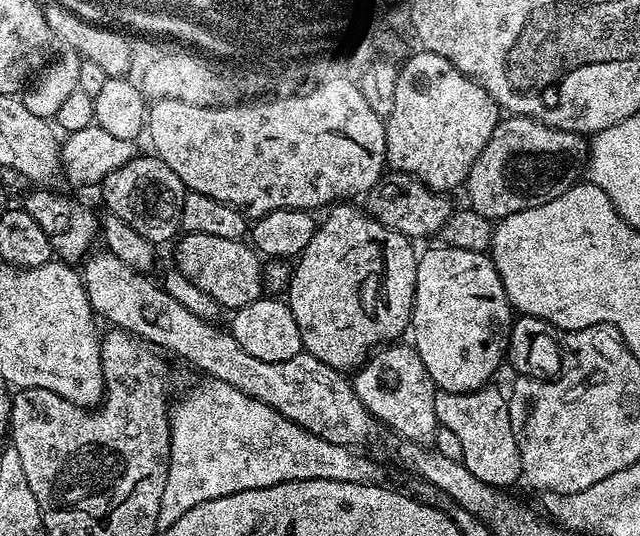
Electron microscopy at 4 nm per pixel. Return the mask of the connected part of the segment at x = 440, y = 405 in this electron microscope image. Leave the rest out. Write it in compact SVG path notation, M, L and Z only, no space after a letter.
M494 385L480 387L478 391L467 393L451 393L450 391L437 391L435 397L435 417L438 424L451 433L459 436L461 446L461 462L479 481L498 489L509 489L513 482L521 479L521 462L519 461L519 445L515 445L515 433L511 429L511 417L509 416L509 401L506 392L500 391Z

